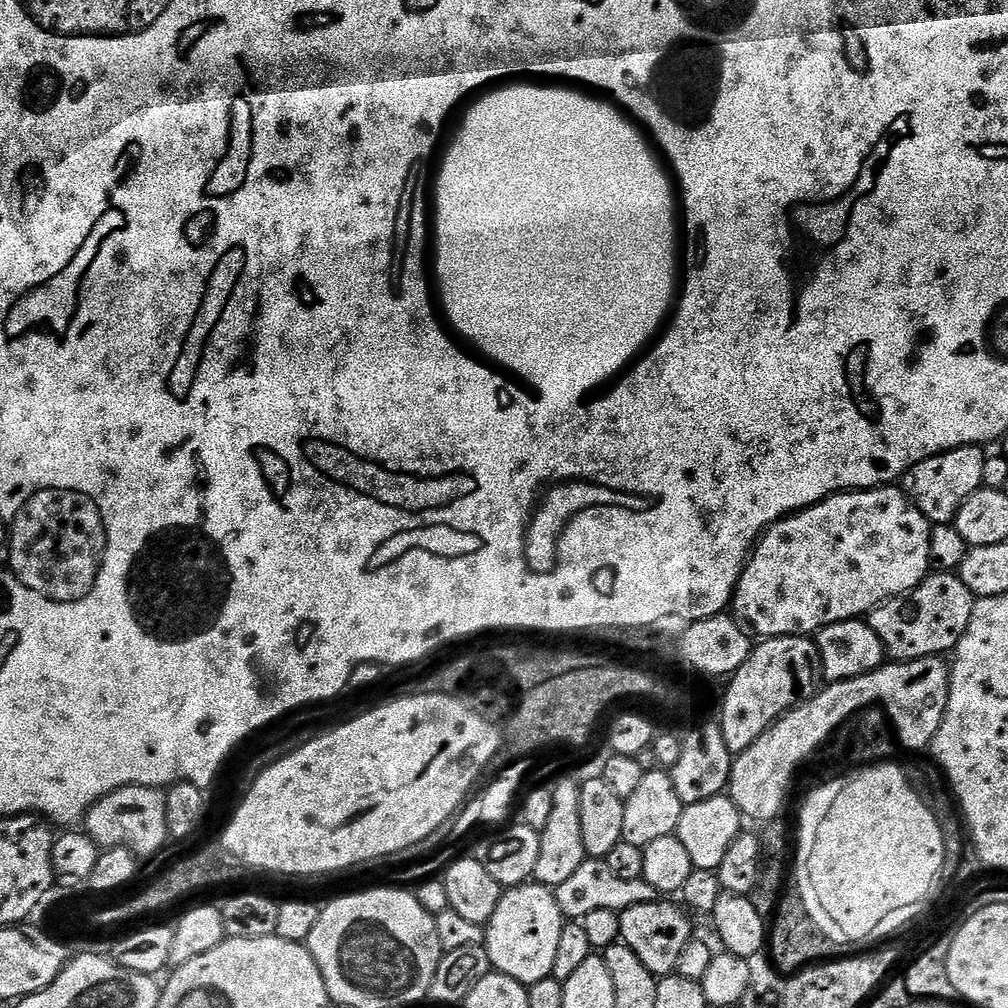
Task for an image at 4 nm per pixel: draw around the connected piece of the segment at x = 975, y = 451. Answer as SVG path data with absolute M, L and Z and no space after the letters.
M967 444L965 448L951 448L948 452L934 458L926 458L913 464L902 477L902 491L916 509L931 525L950 524L955 521L962 502L970 498L978 489L984 487L982 466L986 452L983 447Z

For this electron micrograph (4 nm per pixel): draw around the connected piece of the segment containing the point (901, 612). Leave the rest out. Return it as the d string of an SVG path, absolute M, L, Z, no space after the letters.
M932 572L914 590L902 594L869 612L866 623L882 642L885 657L892 662L944 656L955 649L970 626L974 597L956 572Z

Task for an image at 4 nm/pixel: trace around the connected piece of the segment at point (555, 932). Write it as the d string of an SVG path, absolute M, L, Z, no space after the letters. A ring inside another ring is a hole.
M535 882L507 889L484 933L484 949L488 951L493 969L525 986L542 982L542 978L551 976L554 970L554 957L565 923L553 889Z

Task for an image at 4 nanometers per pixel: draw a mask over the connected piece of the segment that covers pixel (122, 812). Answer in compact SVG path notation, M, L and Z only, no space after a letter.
M127 784L95 804L86 817L88 837L101 850L124 848L137 858L152 856L169 843L166 826L166 795L161 789Z

